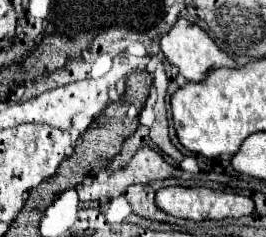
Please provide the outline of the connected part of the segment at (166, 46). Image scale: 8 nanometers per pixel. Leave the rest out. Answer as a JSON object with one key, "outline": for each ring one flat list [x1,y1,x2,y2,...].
{"outline":[[179,18,175,22,175,26,161,38,161,50,165,54,165,58,179,68,179,74,183,74,189,82,201,82,207,78,207,74,215,68,227,66,227,68,235,68,235,62,197,26,191,24,185,18]]}

